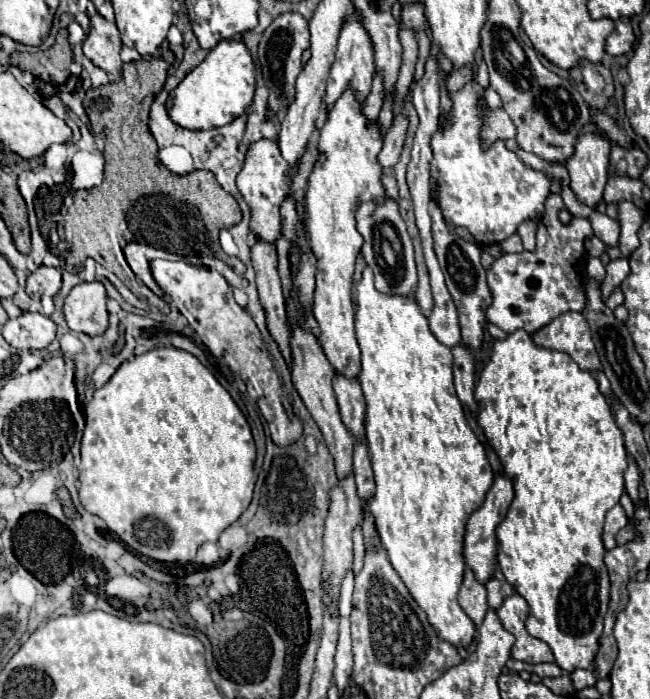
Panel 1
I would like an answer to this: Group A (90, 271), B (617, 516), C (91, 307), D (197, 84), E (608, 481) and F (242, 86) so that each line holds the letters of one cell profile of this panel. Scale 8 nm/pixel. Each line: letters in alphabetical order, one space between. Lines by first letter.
A
B
C
D F
E

